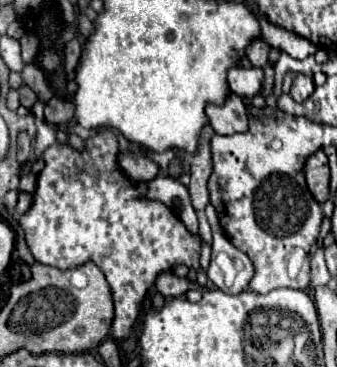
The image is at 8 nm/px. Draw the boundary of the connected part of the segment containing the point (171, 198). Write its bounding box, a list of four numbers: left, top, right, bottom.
[147,175,197,233]

